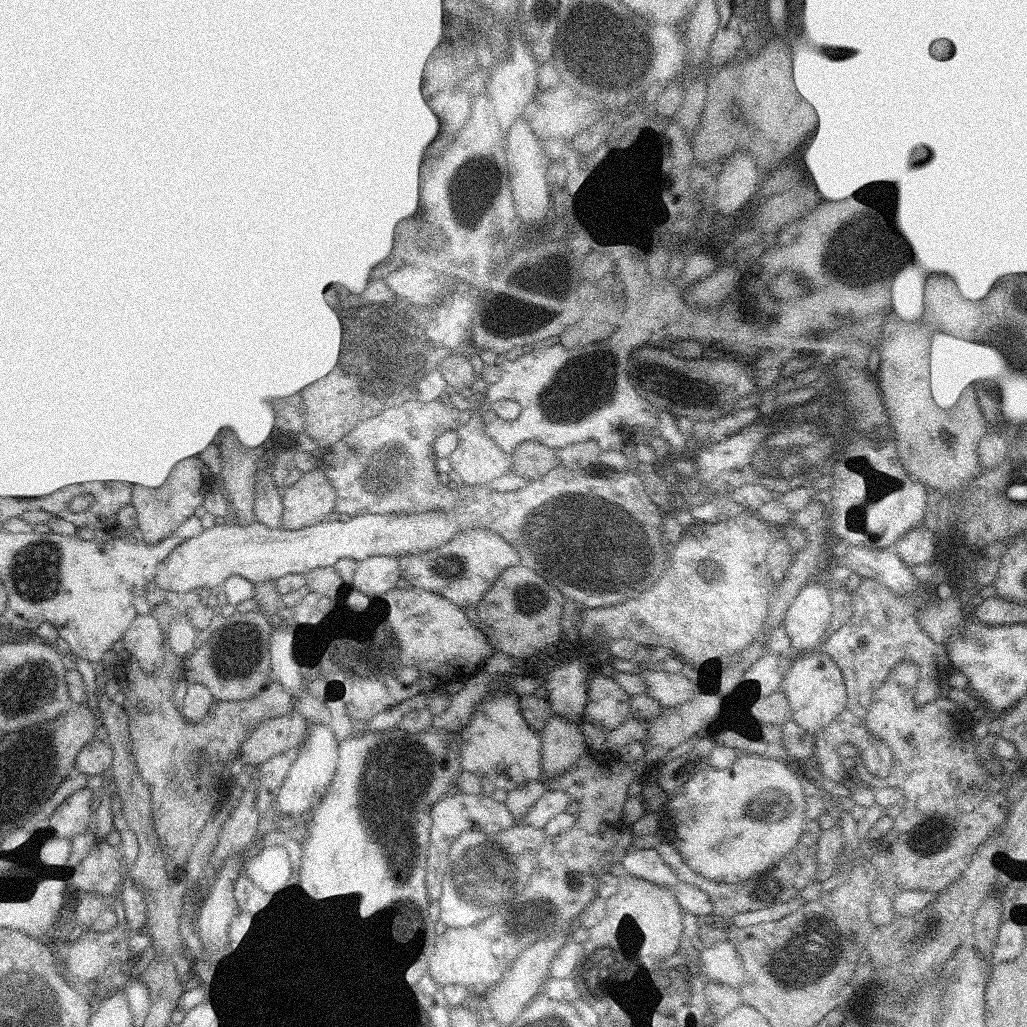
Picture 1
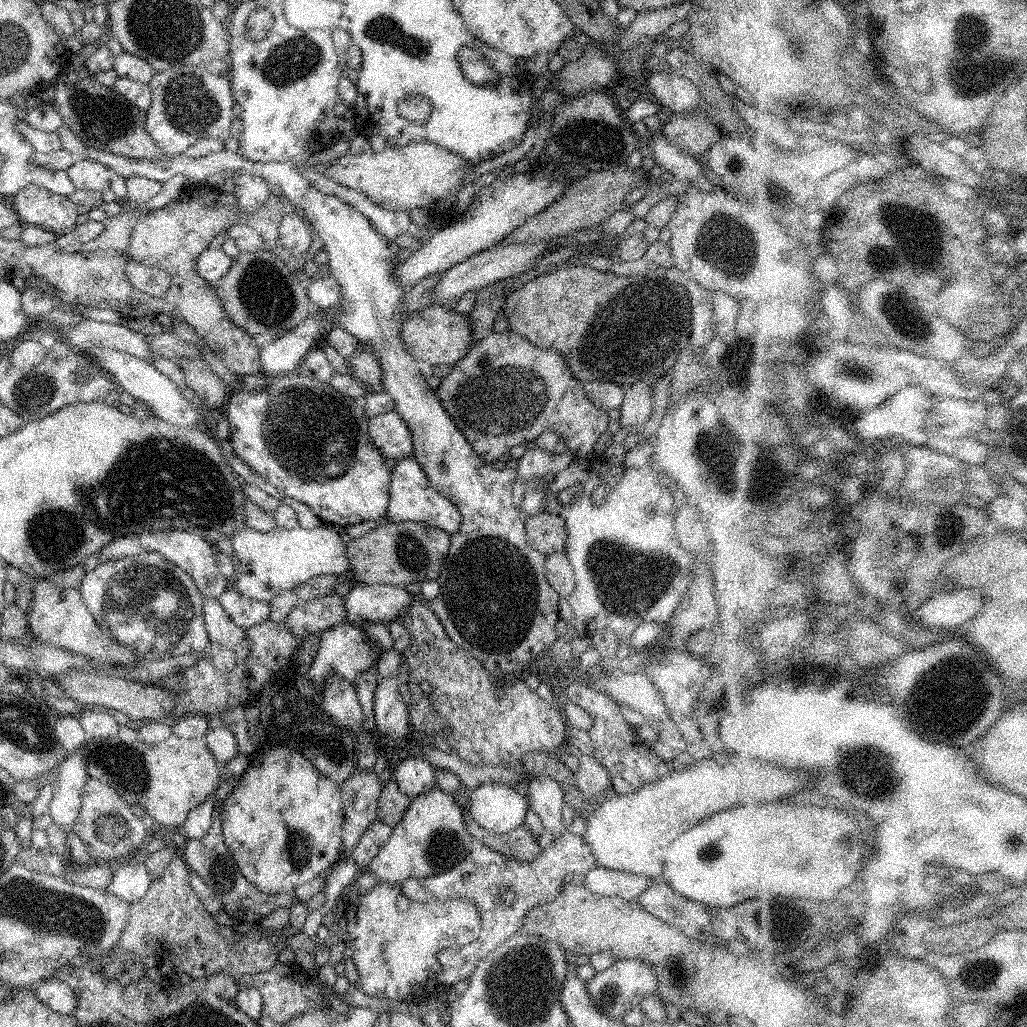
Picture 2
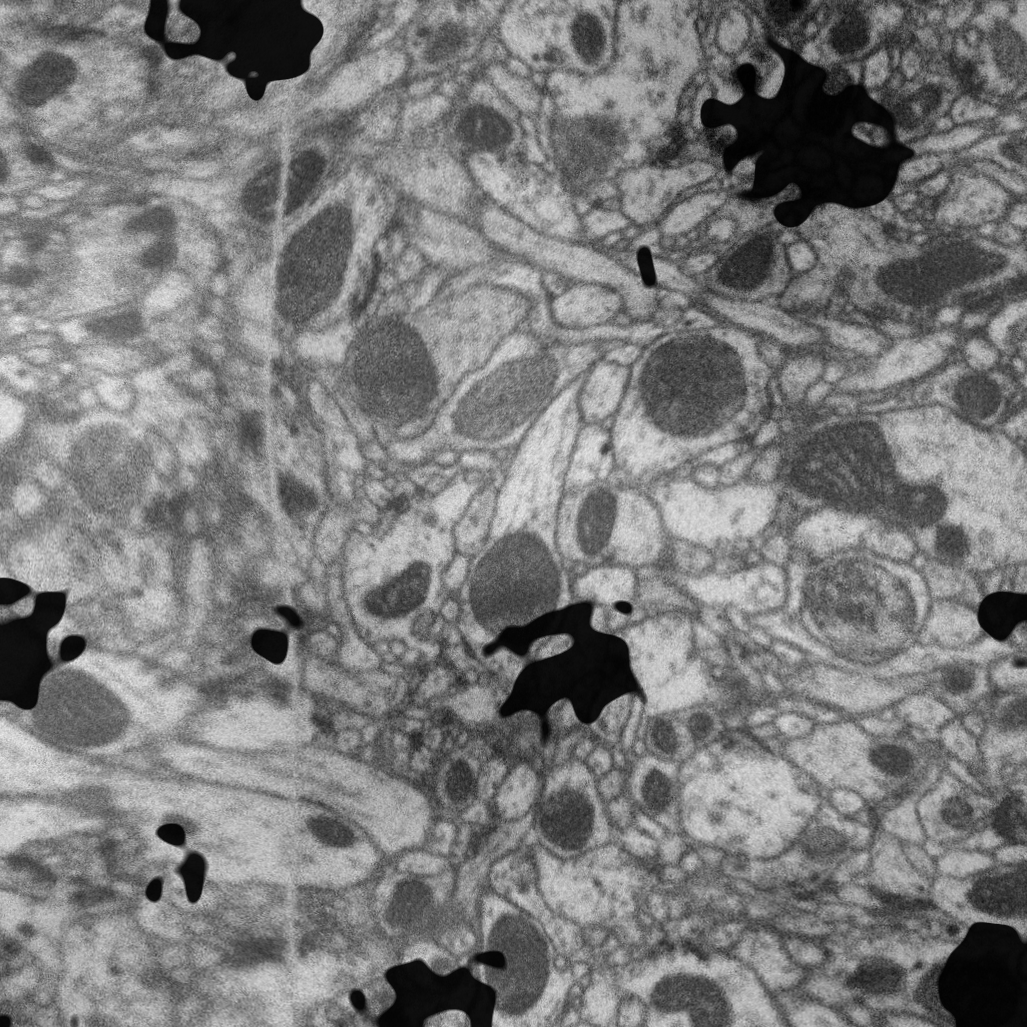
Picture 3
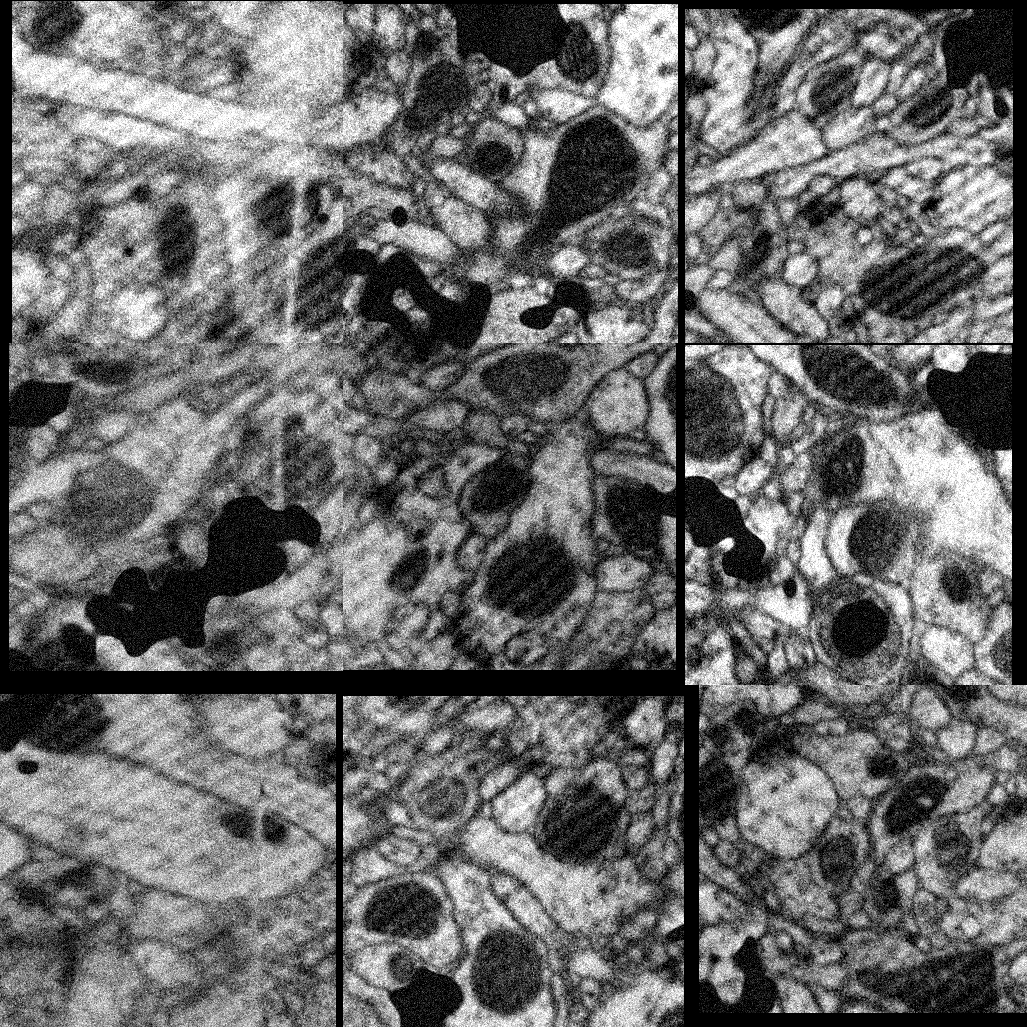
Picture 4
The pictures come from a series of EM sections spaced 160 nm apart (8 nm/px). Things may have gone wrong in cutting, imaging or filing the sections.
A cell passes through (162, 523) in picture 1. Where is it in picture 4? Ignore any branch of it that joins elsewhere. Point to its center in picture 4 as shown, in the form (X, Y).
(791, 141)

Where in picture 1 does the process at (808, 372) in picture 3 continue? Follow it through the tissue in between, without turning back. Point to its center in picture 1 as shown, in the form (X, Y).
(272, 738)

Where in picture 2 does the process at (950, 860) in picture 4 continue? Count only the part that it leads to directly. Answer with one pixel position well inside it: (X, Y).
(106, 826)

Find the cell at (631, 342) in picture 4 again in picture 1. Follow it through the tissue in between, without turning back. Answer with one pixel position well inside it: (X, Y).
(307, 503)

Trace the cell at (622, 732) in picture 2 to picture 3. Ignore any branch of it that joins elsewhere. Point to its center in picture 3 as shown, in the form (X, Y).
(438, 682)

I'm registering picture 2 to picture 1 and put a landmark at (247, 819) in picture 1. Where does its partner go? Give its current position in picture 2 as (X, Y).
(122, 340)

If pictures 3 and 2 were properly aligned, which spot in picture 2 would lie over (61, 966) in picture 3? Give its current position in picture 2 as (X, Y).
(943, 1013)

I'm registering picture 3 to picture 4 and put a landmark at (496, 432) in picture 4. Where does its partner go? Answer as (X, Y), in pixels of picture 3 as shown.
(482, 458)

